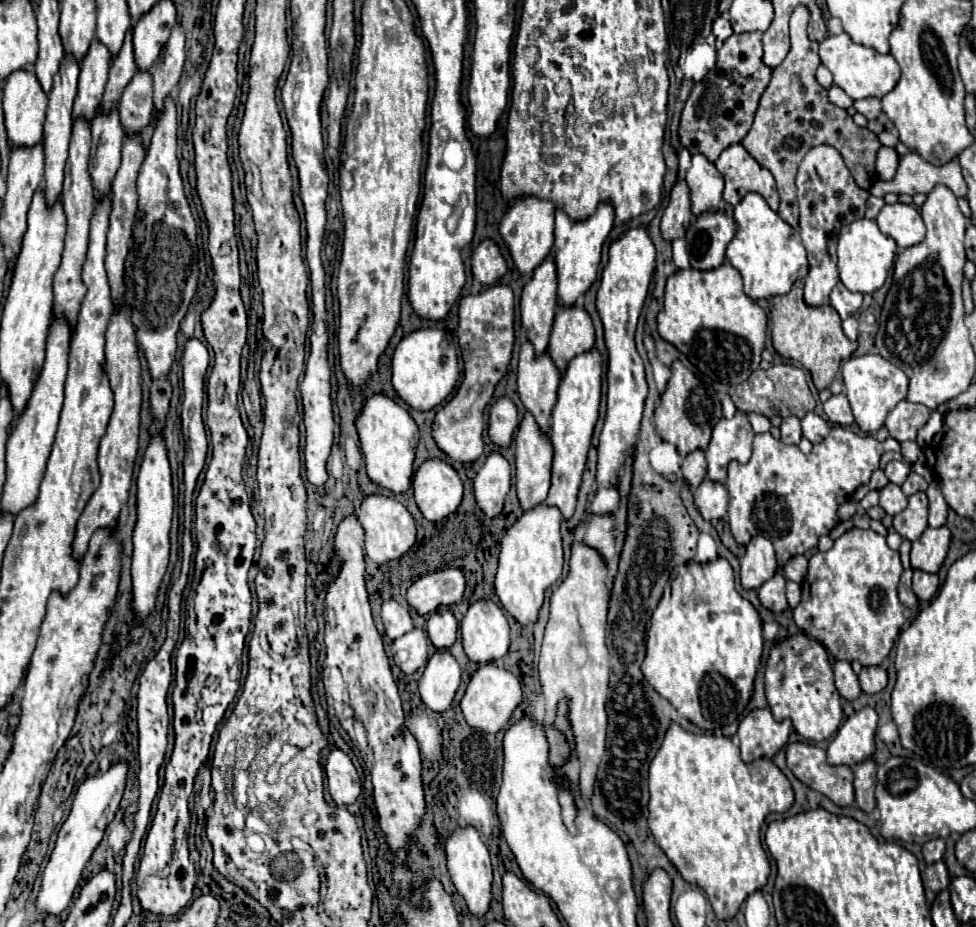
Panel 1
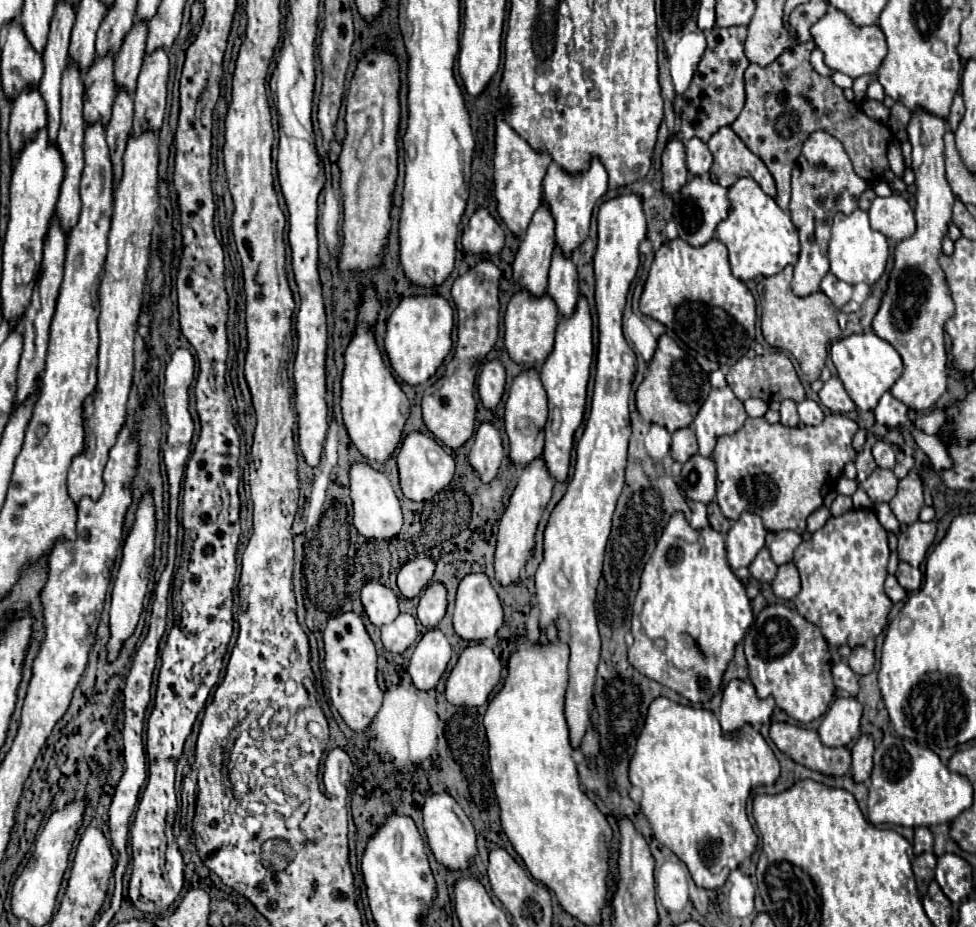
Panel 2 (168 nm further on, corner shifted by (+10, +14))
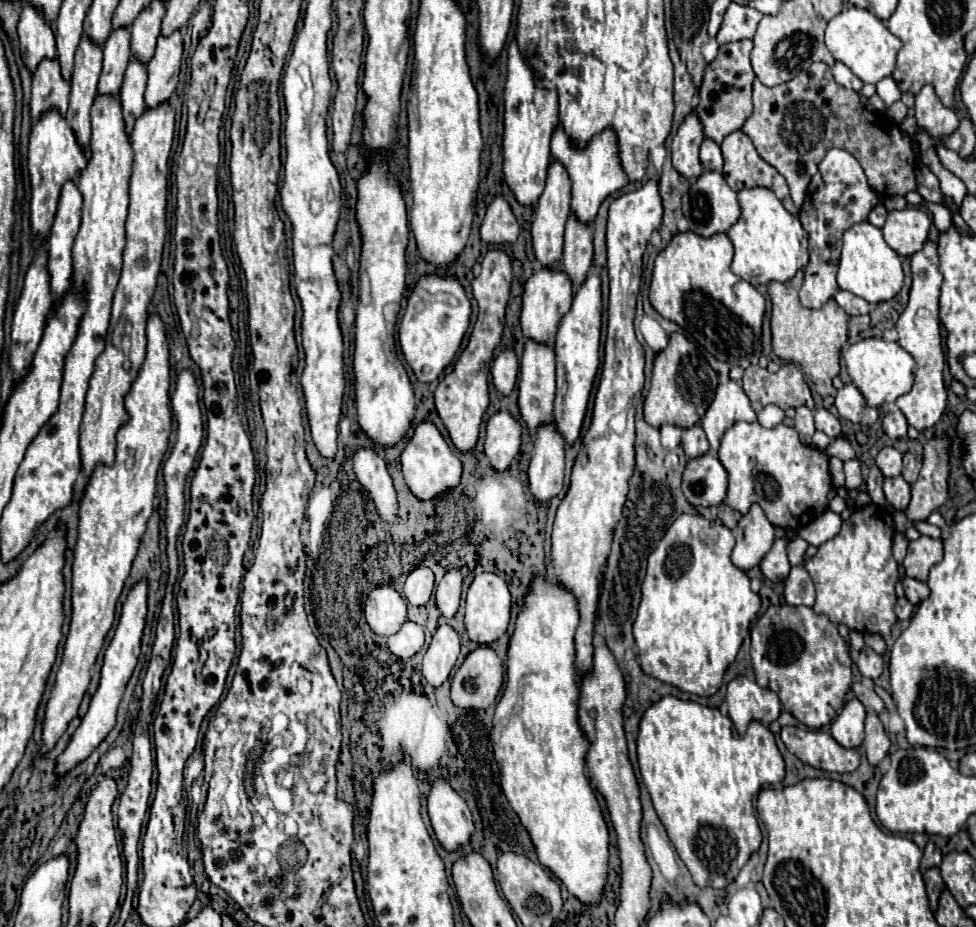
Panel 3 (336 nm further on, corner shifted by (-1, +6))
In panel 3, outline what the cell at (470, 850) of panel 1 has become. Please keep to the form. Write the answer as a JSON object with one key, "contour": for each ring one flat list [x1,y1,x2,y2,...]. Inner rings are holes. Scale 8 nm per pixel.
{"contour":[[436,778,428,794,428,814,436,838,446,850,466,844,474,832,472,814,464,798,444,778]]}

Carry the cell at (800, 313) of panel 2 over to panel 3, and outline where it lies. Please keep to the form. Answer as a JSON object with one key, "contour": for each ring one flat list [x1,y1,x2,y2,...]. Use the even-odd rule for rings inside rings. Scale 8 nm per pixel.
{"contour":[[798,272,788,282,770,282,768,294,772,298,772,348,774,354,786,362,798,364,816,388,824,396,836,396,832,378,840,372,840,348,846,342,850,316,830,298,820,310,804,308,798,300,798,290,802,286,802,272]]}

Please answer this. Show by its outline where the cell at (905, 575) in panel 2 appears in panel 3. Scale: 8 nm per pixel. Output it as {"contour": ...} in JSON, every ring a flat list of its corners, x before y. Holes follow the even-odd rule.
{"contour":[[904,578,904,592,906,592,906,598,910,600,910,604,914,604,914,606,918,606,920,602,924,602,926,598,928,598,928,586,924,584,924,582,920,582,920,580,914,580,914,578]]}

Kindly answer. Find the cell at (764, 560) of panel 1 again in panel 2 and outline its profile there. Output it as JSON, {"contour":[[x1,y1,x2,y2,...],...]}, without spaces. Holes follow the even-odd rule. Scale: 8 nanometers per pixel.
{"contour":[[743,512,727,534,727,560,733,570,747,568,765,546,767,530,757,514]]}

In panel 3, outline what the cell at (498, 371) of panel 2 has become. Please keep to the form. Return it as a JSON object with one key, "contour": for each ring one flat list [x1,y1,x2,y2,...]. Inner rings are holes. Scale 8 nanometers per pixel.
{"contour":[[504,348,492,364,494,386,498,388,498,392,508,396,516,384,516,376,518,376,518,358,512,348]]}

